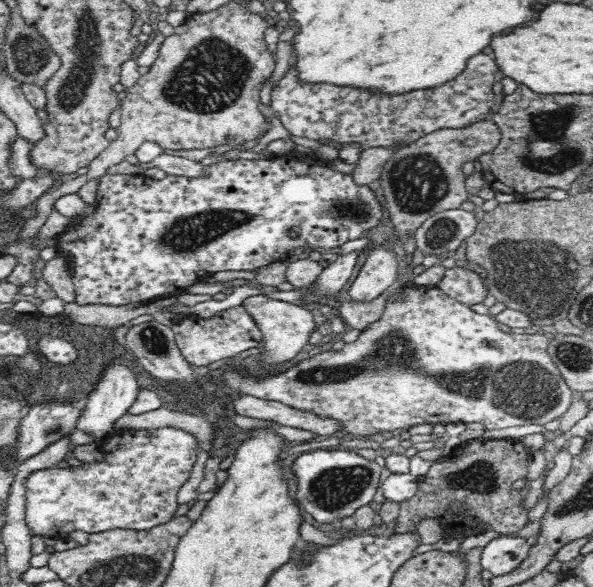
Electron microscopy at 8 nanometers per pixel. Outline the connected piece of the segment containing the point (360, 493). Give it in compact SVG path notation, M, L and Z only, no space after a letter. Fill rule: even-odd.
M328 448L304 452L294 462L291 471L297 478L299 505L303 505L303 509L319 523L353 516L359 507L374 501L382 468L370 459L351 450L335 448L332 451Z

